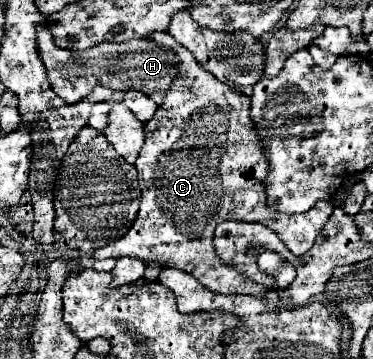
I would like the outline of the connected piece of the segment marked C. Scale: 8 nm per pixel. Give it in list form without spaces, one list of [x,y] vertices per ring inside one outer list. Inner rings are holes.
[[[155,32],[149,36],[149,40],[157,44],[165,44],[165,48],[173,48],[173,52],[181,54],[181,76],[173,82],[173,88],[165,96],[165,104],[155,112],[153,120],[145,124],[145,146],[139,152],[139,158],[135,162],[135,168],[139,172],[137,180],[141,184],[141,208],[139,216],[133,224],[133,228],[123,236],[121,240],[99,248],[93,258],[137,258],[143,264],[159,262],[161,268],[179,268],[191,276],[195,276],[205,288],[213,290],[215,294],[249,294],[255,298],[263,298],[267,294],[267,286],[253,284],[251,278],[237,272],[233,266],[225,264],[217,254],[213,246],[215,226],[225,220],[241,220],[241,222],[269,222],[269,220],[285,220],[287,234],[281,234],[287,238],[287,248],[291,248],[291,254],[301,256],[305,254],[315,238],[317,232],[323,230],[325,222],[329,220],[334,205],[331,200],[318,201],[309,212],[305,214],[281,214],[277,210],[271,210],[267,204],[265,194],[265,180],[269,174],[269,160],[265,158],[265,146],[255,132],[255,124],[251,118],[251,98],[245,94],[229,88],[227,84],[219,82],[211,72],[201,68],[197,60],[173,40],[171,34]]]

